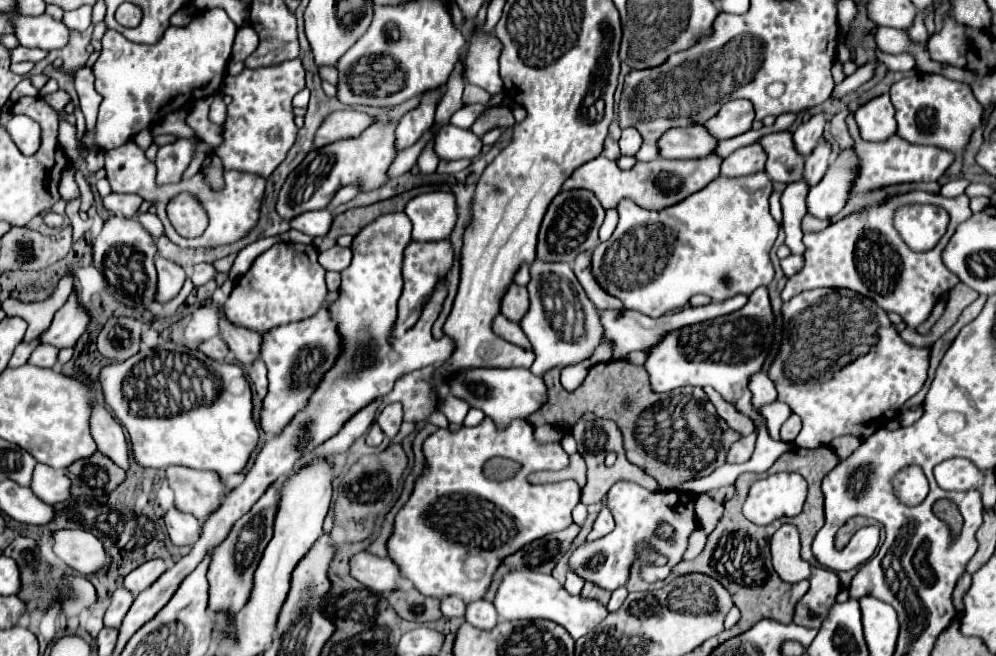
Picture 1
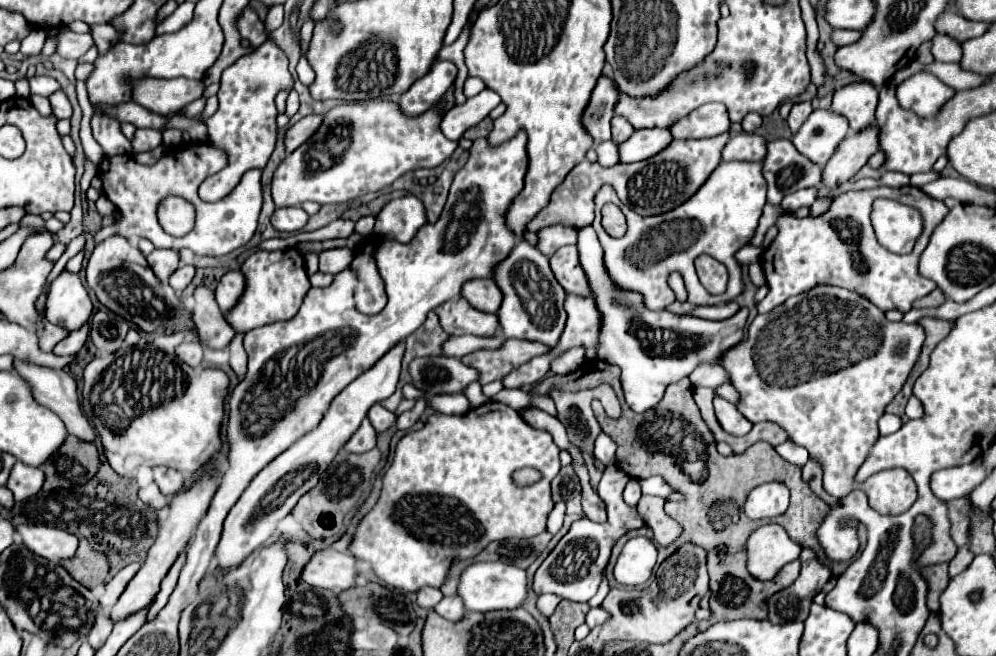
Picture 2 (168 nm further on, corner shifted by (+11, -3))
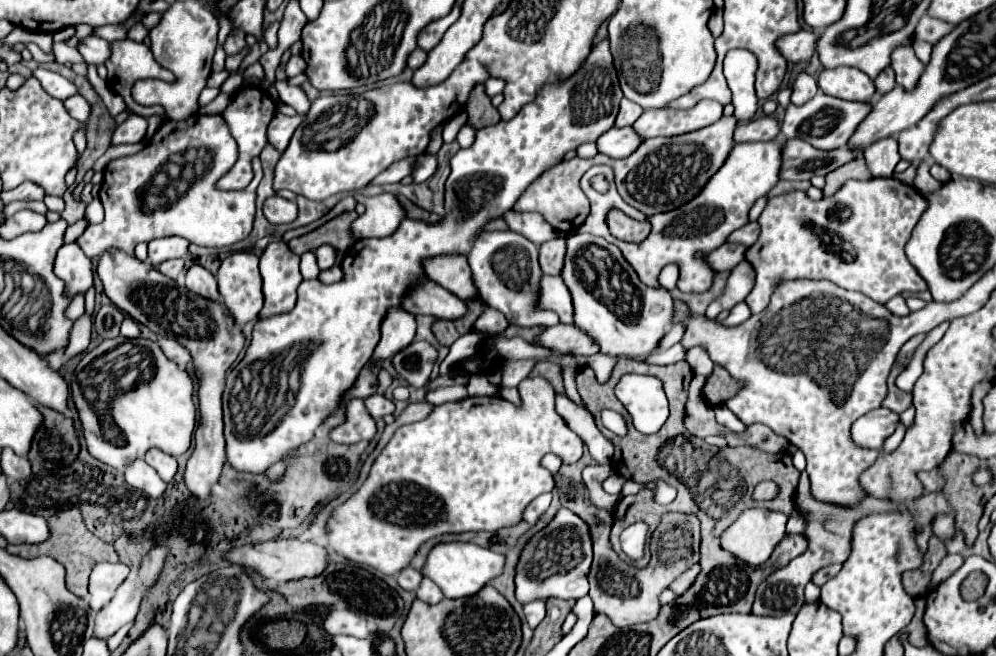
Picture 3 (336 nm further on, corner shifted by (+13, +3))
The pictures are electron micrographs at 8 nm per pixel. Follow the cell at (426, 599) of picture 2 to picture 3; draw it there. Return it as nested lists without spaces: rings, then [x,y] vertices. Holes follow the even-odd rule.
[[[407,567],[405,571],[401,571],[401,573],[397,575],[397,581],[399,581],[399,585],[401,585],[403,589],[407,589],[407,591],[417,591],[419,585],[421,585],[421,581],[423,581],[423,575],[421,575],[419,571],[415,571],[413,567]]]

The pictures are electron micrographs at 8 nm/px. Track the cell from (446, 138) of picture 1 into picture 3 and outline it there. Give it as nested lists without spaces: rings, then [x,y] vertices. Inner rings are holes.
[[[463,61],[449,79],[433,87],[417,89],[411,83],[395,83],[395,85],[387,85],[381,89],[365,91],[359,97],[357,95],[329,95],[329,97],[315,99],[309,113],[305,115],[305,121],[297,127],[289,147],[285,149],[285,153],[281,153],[281,159],[277,161],[275,179],[273,179],[275,193],[281,189],[289,189],[307,199],[325,201],[331,195],[345,193],[345,191],[357,191],[369,185],[391,163],[405,159],[405,157],[421,155],[431,141],[431,133],[443,121],[457,115],[465,107],[469,91],[477,83],[485,83],[487,79],[489,75],[479,63]]]

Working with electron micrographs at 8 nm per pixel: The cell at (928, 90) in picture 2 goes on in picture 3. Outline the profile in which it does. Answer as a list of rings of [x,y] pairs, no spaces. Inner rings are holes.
[[[897,47],[893,51],[891,67],[897,75],[897,85],[905,91],[913,91],[913,87],[917,87],[919,77],[925,71],[925,65],[917,59],[913,47]]]

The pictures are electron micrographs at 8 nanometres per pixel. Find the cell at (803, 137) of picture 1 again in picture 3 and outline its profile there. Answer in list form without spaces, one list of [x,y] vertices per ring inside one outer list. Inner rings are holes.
[[[801,73],[795,83],[793,83],[793,95],[791,95],[791,103],[793,105],[803,105],[807,103],[815,93],[819,91],[817,81],[813,77],[809,77],[807,73]]]

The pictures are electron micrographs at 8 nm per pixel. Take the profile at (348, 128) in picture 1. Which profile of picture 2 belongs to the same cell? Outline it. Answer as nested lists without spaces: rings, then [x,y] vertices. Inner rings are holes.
[[[309,115],[309,117],[303,117],[299,123],[295,123],[293,127],[289,127],[285,133],[287,153],[293,153],[301,143],[305,143],[317,131],[321,121],[323,121],[321,115]]]

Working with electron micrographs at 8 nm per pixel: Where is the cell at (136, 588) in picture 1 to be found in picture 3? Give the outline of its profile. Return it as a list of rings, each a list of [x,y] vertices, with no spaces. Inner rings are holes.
[[[97,563],[89,579],[89,607],[93,611],[105,607],[113,599],[115,589],[125,581],[127,575],[129,567],[125,563]]]

